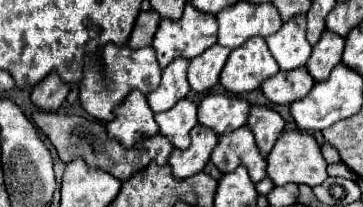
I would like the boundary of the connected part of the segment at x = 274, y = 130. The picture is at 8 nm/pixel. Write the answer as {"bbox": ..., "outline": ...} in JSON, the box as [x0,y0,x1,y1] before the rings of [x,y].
{"bbox":[248,106,284,158],"outline":[[[252,106],[250,118],[248,118],[248,128],[252,130],[258,150],[260,154],[266,158],[272,150],[272,146],[276,144],[278,136],[284,130],[284,120],[282,116],[272,110],[272,108],[264,108],[264,106]]]}

